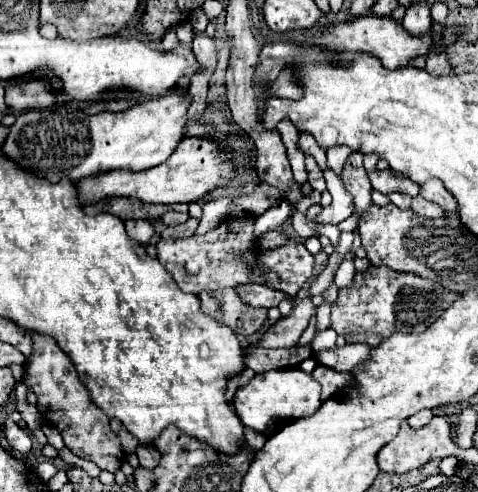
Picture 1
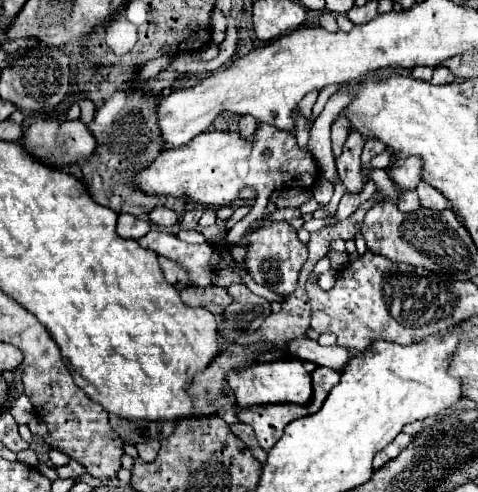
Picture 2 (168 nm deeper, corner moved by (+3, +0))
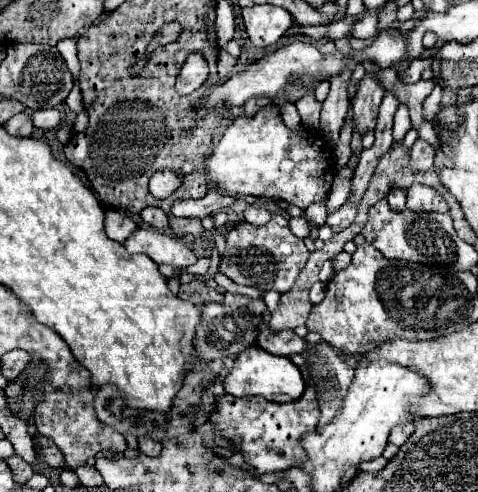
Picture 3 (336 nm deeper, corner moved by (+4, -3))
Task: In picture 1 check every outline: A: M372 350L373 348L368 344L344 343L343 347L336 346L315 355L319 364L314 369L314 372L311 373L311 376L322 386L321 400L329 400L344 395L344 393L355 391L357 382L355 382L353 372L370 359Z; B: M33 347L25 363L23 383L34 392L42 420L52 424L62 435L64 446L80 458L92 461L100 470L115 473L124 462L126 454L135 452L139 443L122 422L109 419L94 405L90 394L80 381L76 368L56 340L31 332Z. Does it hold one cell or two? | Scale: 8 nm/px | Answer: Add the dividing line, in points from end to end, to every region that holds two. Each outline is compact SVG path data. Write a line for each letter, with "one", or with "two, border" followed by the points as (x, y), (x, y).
A: two, border (318, 364), (323, 364), (338, 371), (352, 373)
B: two, border (111, 419), (110, 429), (119, 439), (124, 455)

